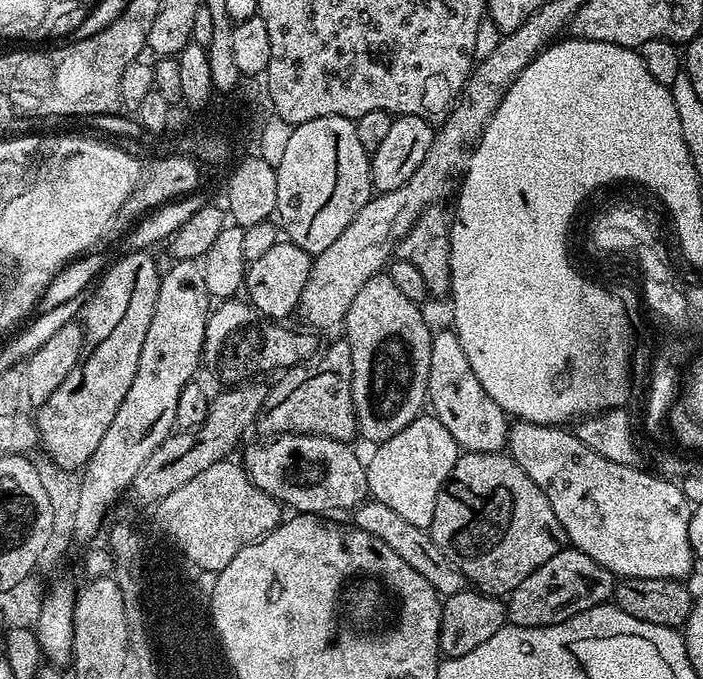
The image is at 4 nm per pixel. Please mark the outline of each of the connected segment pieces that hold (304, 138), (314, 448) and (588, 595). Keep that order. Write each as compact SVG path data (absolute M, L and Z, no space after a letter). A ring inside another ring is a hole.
M341 116L314 118L295 125L282 162L275 169L278 178L275 215L279 227L291 244L306 250L313 258L338 239L338 234L354 222L358 210L374 195L370 154L358 142L355 123Z
M290 432L271 437L268 444L252 444L245 447L243 467L248 477L256 483L266 494L279 500L281 505L288 504L300 514L332 514L328 512L344 512L355 510L359 504L369 499L368 469L363 459L356 457L351 443L335 440L329 436L312 436L308 432Z
M566 546L550 562L538 566L526 582L522 582L506 597L507 623L537 628L554 626L582 614L596 604L607 604L613 599L618 583L610 570L598 566L590 554L582 554L577 548Z

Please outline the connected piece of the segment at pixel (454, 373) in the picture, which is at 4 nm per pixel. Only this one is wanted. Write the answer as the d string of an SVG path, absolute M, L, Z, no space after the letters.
M437 331L432 337L432 353L430 354L430 374L428 375L428 399L431 415L438 418L438 422L442 422L442 426L446 426L446 430L450 430L450 438L454 438L454 442L460 449L466 452L477 452L478 454L494 454L495 452L504 452L508 446L508 433L510 431L510 417L507 412L502 410L502 406L498 406L498 402L494 402L494 398L490 398L490 394L486 394L486 390L482 390L482 382L478 382L478 374L474 374L474 370L470 370L470 358L466 358L466 350L462 350L462 342L455 334L455 331L448 332Z

